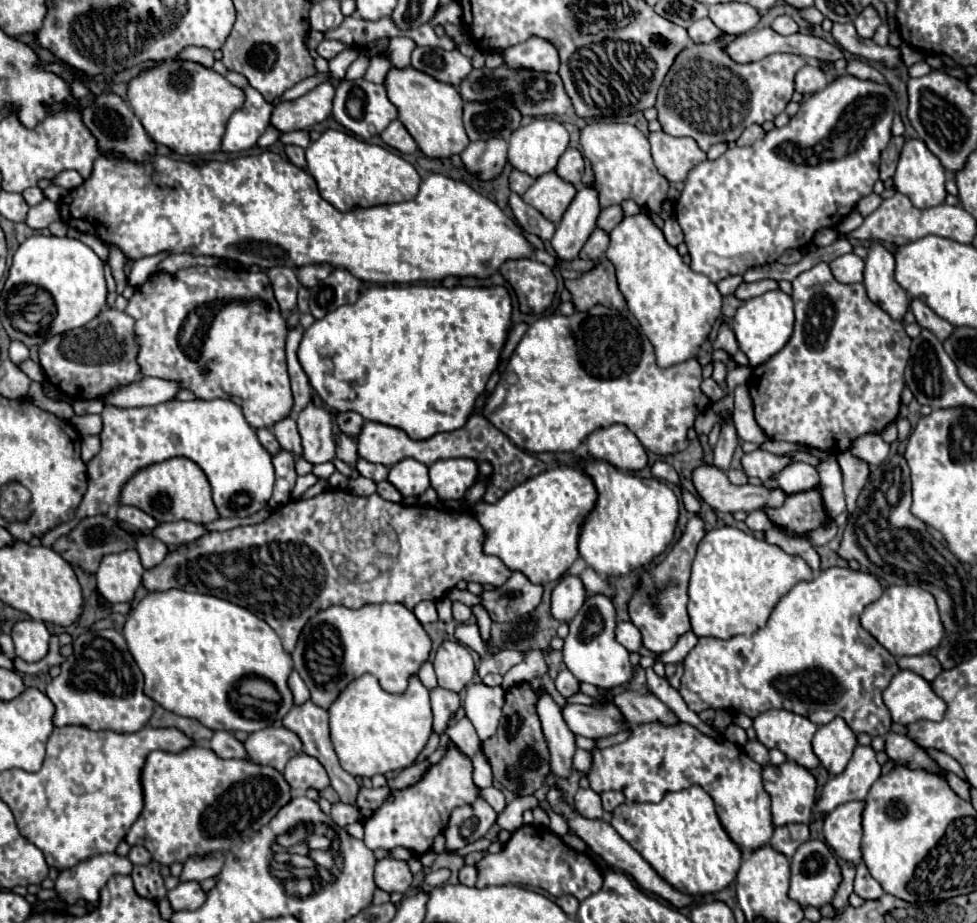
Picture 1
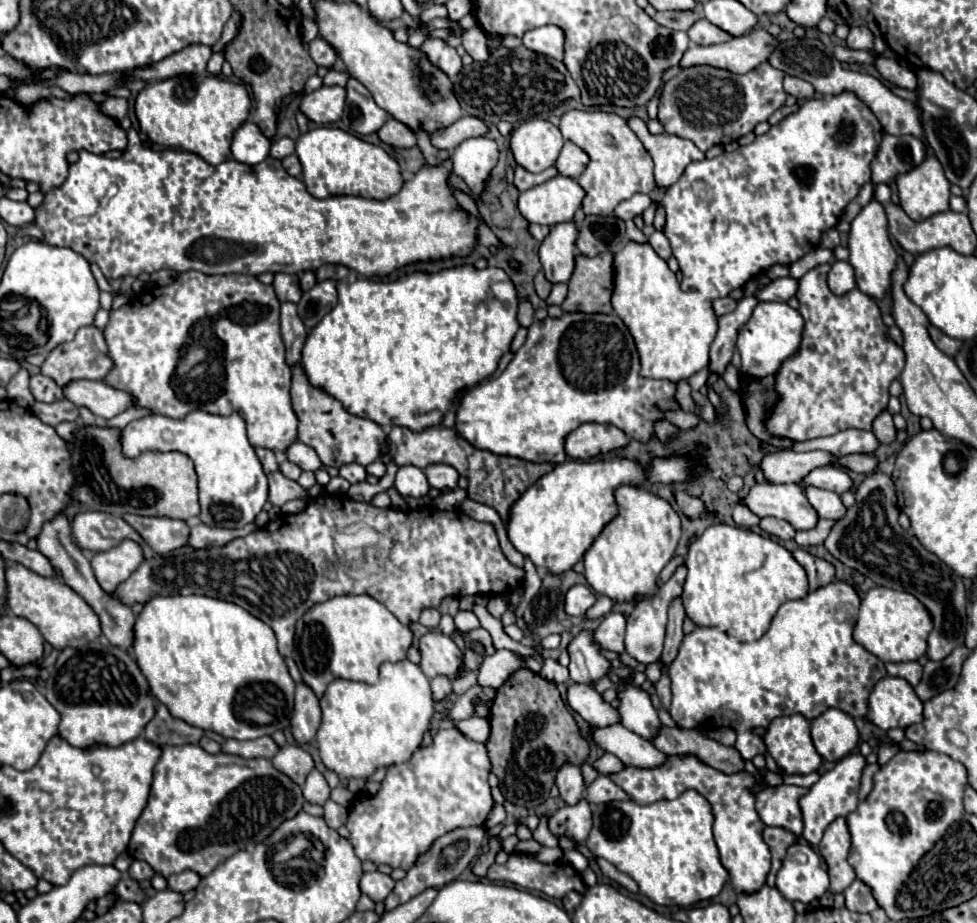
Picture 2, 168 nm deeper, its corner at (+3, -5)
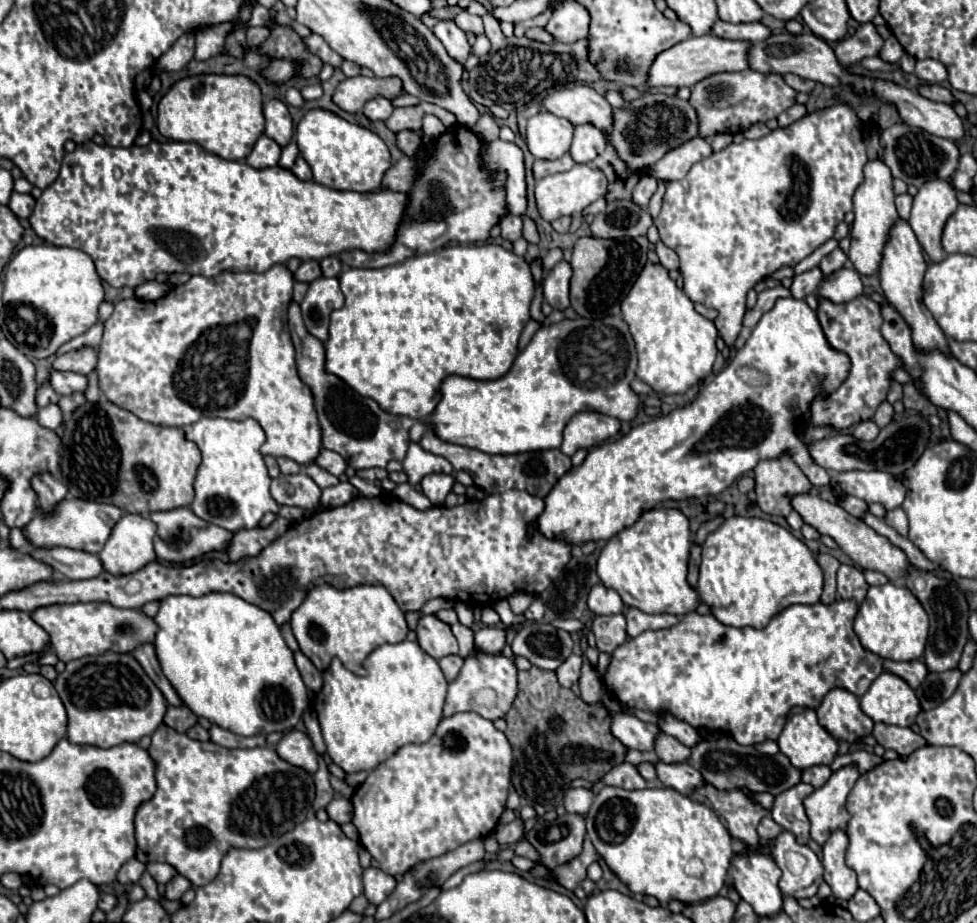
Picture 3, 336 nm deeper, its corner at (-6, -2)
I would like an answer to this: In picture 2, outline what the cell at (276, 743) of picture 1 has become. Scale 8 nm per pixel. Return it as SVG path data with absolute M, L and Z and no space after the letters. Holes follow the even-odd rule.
M270 736L256 740L224 740L222 752L238 754L242 758L272 758L278 752L278 746Z

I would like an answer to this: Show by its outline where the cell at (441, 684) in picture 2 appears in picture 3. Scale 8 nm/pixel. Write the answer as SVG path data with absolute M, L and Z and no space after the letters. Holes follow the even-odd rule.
M447 655L445 659L439 661L439 665L441 665L441 671L443 671L445 679L453 681L453 679L457 679L457 675L459 675L459 671L463 667L463 659L459 655Z

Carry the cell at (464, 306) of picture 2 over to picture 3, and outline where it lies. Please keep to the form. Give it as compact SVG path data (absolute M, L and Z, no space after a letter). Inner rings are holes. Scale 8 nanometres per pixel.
M489 243L482 245L458 244L445 247L441 251L417 255L417 257L407 259L401 265L389 265L383 269L347 269L345 273L341 273L339 283L341 283L341 291L345 295L345 305L343 305L343 309L331 313L329 339L325 343L325 357L327 357L325 371L343 379L361 397L375 399L383 411L387 411L391 415L405 415L411 419L427 419L435 411L435 407L441 401L441 383L449 375L461 375L461 377L471 377L471 379L499 379L499 377L503 377L509 371L513 359L517 357L517 341L519 341L519 335L521 335L525 323L529 321L529 305L531 305L533 295L535 295L535 285L533 285L533 277L531 277L527 261L523 257L513 255L511 251L507 251L499 245Z

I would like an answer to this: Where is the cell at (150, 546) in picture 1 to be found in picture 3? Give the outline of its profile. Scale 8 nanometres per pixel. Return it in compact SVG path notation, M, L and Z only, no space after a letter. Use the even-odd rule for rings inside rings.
M65 499L57 505L57 509L51 515L39 515L29 523L29 527L23 527L25 535L31 539L35 547L69 547L79 551L89 551L97 555L101 547L107 543L117 519L121 519L121 509L105 503L93 503L85 499Z

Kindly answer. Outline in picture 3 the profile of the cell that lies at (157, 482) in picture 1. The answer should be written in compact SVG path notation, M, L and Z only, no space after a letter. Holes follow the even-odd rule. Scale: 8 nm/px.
M105 399L77 407L65 419L63 429L61 477L71 497L109 503L123 513L137 515L189 507L193 503L193 481L201 453L195 443L185 439L183 429L145 423Z

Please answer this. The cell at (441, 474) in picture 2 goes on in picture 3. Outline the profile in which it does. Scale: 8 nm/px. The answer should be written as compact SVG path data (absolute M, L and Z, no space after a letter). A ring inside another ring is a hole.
M419 443L409 445L407 457L403 461L403 469L405 469L411 485L417 485L425 475L431 475L431 473L453 475L453 465L445 457L433 455L429 451L423 451L419 447Z

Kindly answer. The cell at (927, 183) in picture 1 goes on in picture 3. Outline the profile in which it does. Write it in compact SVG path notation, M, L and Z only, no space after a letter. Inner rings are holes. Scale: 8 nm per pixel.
M933 179L923 183L913 197L909 225L933 261L941 261L945 257L941 247L941 231L957 205L957 193L947 179Z

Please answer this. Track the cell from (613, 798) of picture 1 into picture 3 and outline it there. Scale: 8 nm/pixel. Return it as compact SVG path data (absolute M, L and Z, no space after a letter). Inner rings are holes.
M621 763L621 765L613 767L609 773L605 773L597 783L593 783L593 793L597 795L605 785L619 787L619 789L643 789L645 779L637 773L635 765Z

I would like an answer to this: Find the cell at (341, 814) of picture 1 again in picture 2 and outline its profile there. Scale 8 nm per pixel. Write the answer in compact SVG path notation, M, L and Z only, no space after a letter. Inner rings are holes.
M328 800L324 804L324 820L328 822L330 828L338 830L340 826L346 824L346 818L348 818L348 808L344 808L344 806L340 806L340 804L332 802L332 800Z

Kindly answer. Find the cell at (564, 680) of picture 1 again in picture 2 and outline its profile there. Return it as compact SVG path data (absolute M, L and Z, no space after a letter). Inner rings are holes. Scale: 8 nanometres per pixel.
M570 684L568 686L568 704L578 712L590 726L604 728L620 722L620 714L612 708L600 692L588 684Z

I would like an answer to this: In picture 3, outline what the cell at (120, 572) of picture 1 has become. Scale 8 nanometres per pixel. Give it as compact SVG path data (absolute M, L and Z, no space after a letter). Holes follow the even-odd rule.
M123 515L99 559L113 577L131 575L153 561L153 523L141 515Z

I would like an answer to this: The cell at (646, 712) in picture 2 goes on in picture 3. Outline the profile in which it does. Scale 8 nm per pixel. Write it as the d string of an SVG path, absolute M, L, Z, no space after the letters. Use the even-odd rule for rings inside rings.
M663 731L655 737L655 753L665 763L689 761L689 747L685 747L681 741Z

